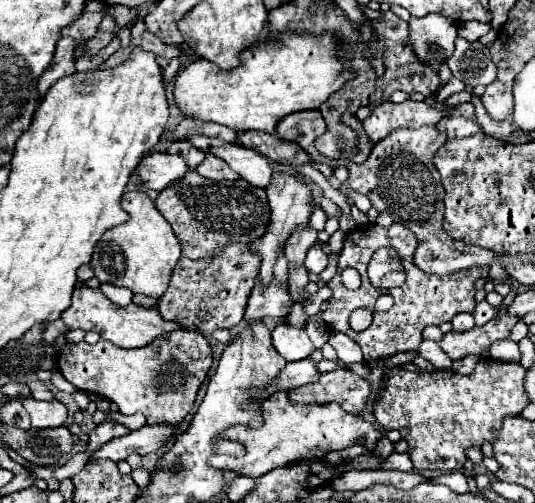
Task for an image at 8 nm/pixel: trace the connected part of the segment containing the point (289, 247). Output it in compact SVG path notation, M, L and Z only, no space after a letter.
M306 226L306 228L296 228L290 238L286 240L286 248L284 248L284 254L288 258L288 262L298 262L302 264L304 258L306 258L306 250L310 246L316 244L316 230L312 226Z

